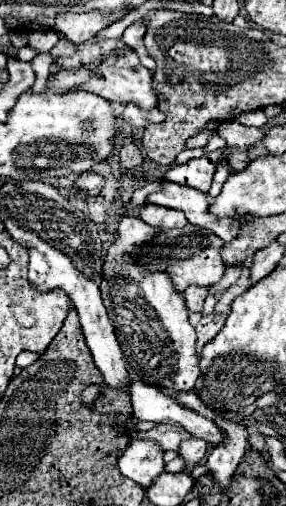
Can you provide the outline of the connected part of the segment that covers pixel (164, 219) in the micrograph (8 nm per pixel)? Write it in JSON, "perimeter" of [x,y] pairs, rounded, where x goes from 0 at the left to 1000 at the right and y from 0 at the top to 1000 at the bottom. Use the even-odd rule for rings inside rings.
{"perimeter":[[[510,403],[483,427],[559,455],[587,455],[587,451],[636,451],[657,443],[650,423],[636,415],[608,415],[608,411],[573,411],[573,407],[538,407],[538,403]]]}

